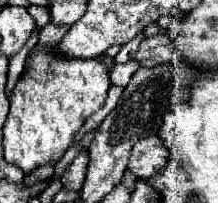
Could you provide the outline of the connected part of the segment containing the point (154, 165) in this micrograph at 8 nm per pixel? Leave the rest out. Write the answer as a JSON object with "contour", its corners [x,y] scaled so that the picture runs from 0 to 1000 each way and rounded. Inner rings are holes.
{"contour":[[[670,675],[606,724],[587,842],[606,842],[633,882],[679,882],[761,813],[771,764],[761,714],[725,675]]]}

